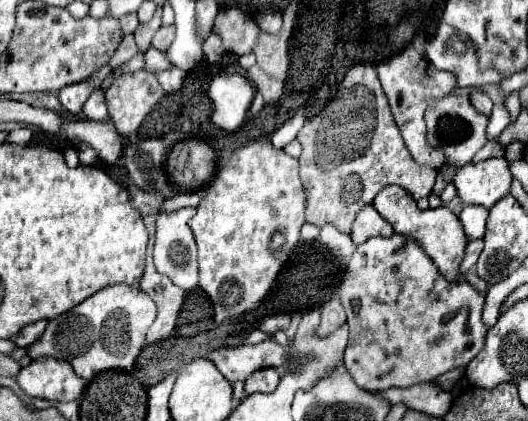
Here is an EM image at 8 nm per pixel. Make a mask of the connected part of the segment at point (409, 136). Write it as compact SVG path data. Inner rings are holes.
M410 48L402 50L400 54L390 57L384 62L376 65L376 71L380 76L380 84L382 90L390 102L394 120L400 128L400 134L406 142L406 148L410 150L412 158L420 164L420 166L432 166L436 172L442 170L442 166L446 164L444 154L432 146L426 144L426 122L424 122L424 110L426 106L432 102L432 98L442 98L448 96L454 88L456 82L452 78L450 72L440 72L436 70L418 50Z

